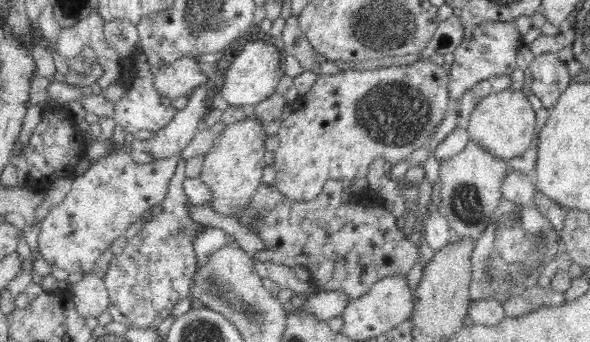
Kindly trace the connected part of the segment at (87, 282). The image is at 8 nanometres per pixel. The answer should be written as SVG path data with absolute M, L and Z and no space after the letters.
M91 271L82 280L72 286L74 305L80 316L98 318L109 306L109 292L102 274Z

